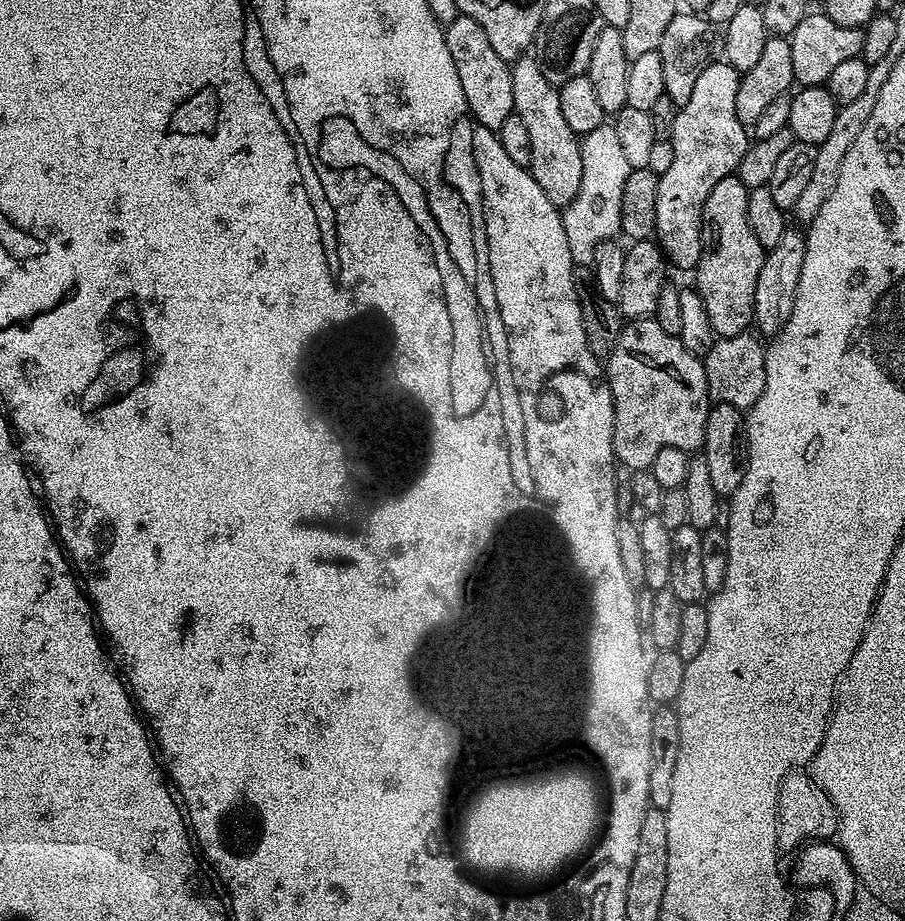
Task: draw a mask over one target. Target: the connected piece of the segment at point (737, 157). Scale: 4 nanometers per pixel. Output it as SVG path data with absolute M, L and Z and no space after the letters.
M714 62L702 70L698 83L686 106L678 109L674 118L672 145L674 146L674 162L666 174L662 174L658 182L658 210L656 211L655 239L658 241L664 259L676 268L695 269L700 263L702 254L702 238L700 223L702 210L706 206L706 198L710 198L710 190L722 182L722 178L733 175L742 162L742 154L746 154L750 143L750 132L745 124L738 122L738 113L734 111L734 102L738 95L741 73L734 70L727 62Z

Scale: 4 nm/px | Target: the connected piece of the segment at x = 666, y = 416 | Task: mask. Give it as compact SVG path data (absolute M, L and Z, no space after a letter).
M655 318L627 321L621 327L616 345L622 346L622 350L626 350L626 352L634 350L634 352L650 354L652 358L668 358L664 364L676 366L676 402L672 400L668 404L670 408L662 410L662 412L642 412L642 414L630 416L630 410L626 408L626 400L624 400L626 396L618 394L618 392L622 392L622 384L616 380L616 374L618 374L616 358L614 358L614 362L606 362L606 374L614 374L607 378L614 402L612 441L617 461L623 467L625 464L628 470L648 470L651 469L658 450L666 450L666 446L678 446L678 450L689 454L703 449L706 418L710 407L703 359L690 354L690 350L686 350L686 346L682 346L679 336L666 334L666 330L662 330L662 326L658 326Z

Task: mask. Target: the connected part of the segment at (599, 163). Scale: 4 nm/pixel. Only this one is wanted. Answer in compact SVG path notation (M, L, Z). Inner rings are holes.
M611 123L598 126L598 130L590 130L580 141L582 150L582 186L578 186L578 194L574 202L563 209L566 243L570 245L573 265L591 265L598 246L602 242L621 235L622 222L622 190L626 190L626 180L630 178L632 167L622 150L618 130Z

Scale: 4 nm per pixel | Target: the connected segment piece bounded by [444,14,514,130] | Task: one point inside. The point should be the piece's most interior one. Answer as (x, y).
(486, 79)

